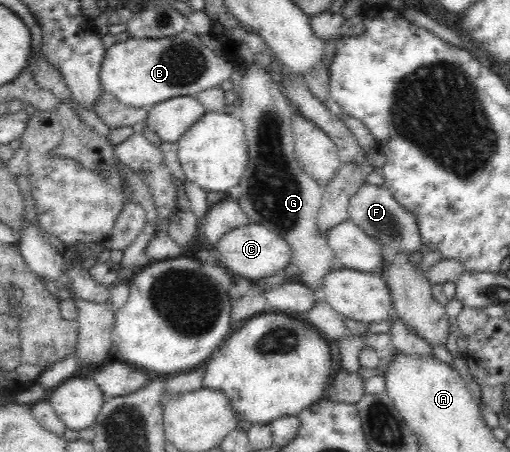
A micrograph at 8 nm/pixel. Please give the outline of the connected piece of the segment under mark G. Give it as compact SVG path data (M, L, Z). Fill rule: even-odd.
M257 65L245 69L240 93L241 104L237 114L245 126L249 162L240 181L242 195L237 201L248 216L249 222L269 228L290 244L293 250L290 267L290 272L294 272L293 280L316 294L316 301L307 311L306 319L317 327L328 343L339 347L342 340L355 336L344 323L344 318L330 307L320 292L323 277L333 269L335 255L317 222L323 189L316 180L306 174L295 156L292 128L295 108L289 99L282 95L280 85L274 83L270 74Z

